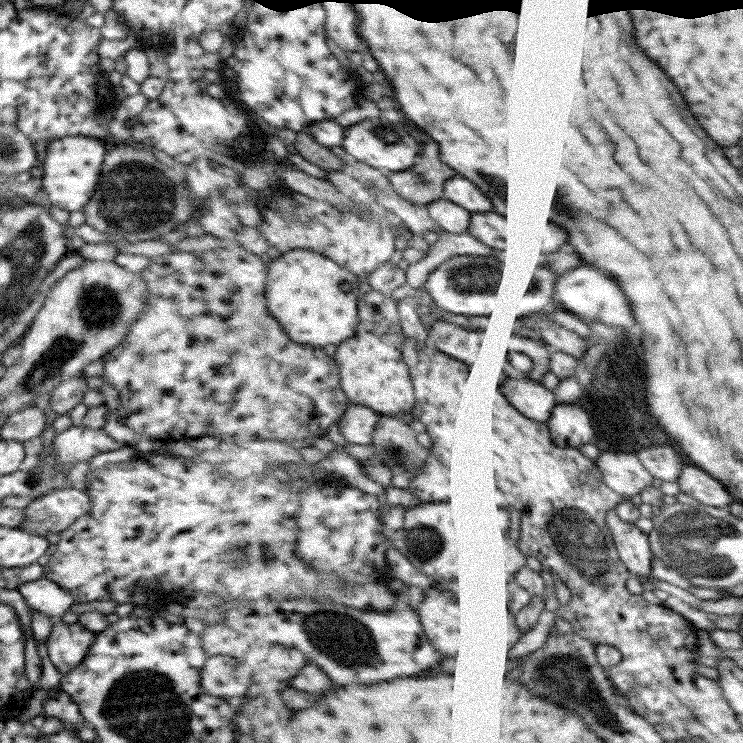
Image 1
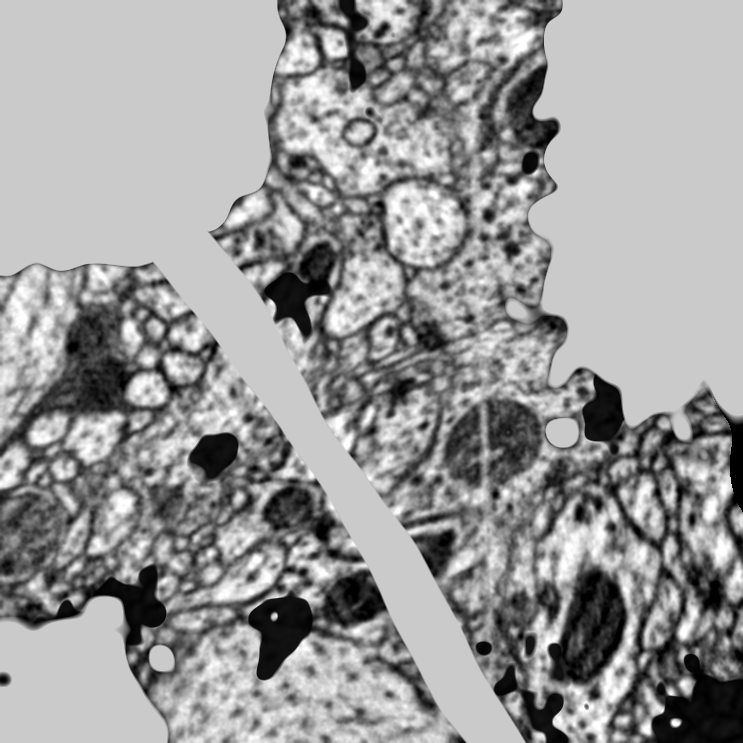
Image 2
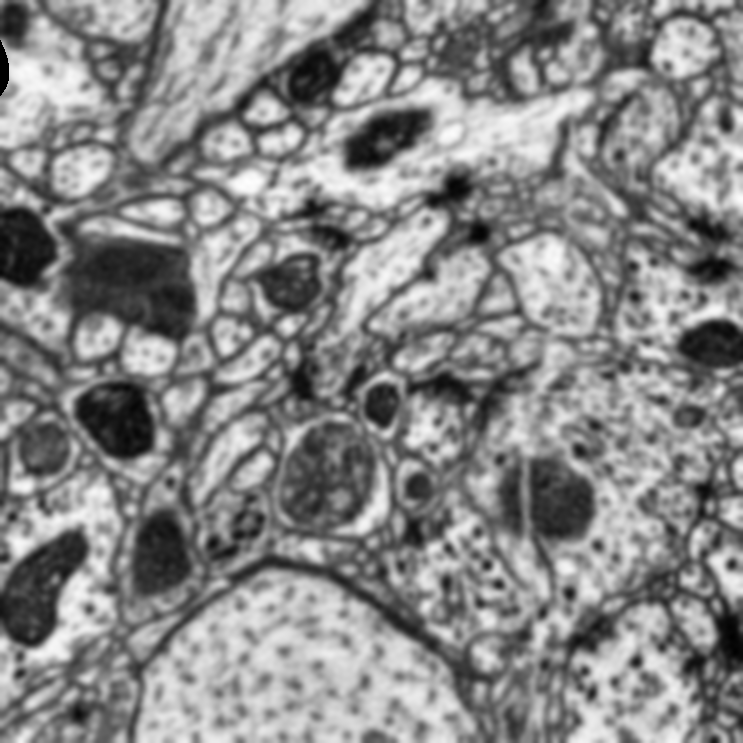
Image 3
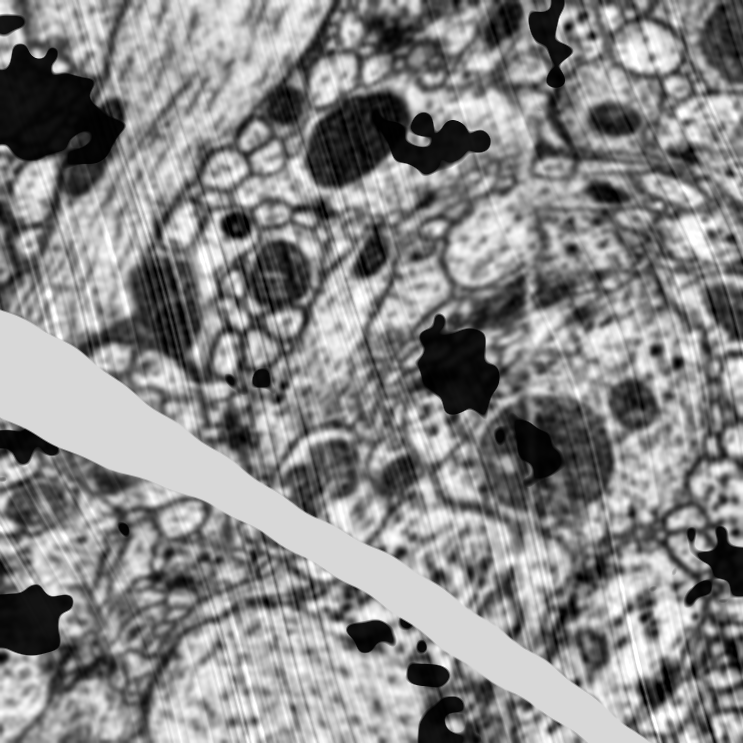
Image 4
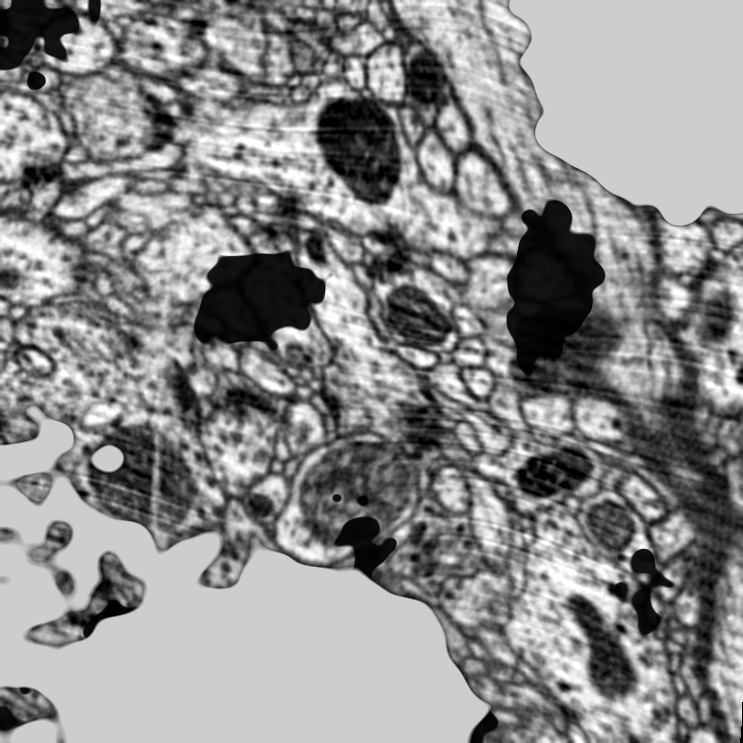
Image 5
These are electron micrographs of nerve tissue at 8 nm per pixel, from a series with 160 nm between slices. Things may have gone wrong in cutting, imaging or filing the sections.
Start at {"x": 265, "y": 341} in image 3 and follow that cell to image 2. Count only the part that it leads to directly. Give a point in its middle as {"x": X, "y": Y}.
{"x": 176, "y": 368}

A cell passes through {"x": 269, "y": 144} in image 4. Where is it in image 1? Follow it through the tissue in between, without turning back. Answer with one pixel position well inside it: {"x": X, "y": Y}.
{"x": 453, "y": 218}

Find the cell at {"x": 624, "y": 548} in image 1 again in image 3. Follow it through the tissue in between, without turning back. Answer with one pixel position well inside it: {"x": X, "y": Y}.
{"x": 251, "y": 472}

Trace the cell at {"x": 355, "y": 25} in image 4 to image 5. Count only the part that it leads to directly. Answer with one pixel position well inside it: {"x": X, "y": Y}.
{"x": 363, "y": 39}

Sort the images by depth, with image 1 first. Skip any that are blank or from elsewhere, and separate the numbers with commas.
1, 2, 4, 5, 3

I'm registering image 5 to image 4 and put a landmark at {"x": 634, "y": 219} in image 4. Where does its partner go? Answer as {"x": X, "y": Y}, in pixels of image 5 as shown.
{"x": 76, "y": 246}

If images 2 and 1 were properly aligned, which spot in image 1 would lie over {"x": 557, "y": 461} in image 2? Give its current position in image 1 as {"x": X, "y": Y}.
{"x": 168, "y": 596}

